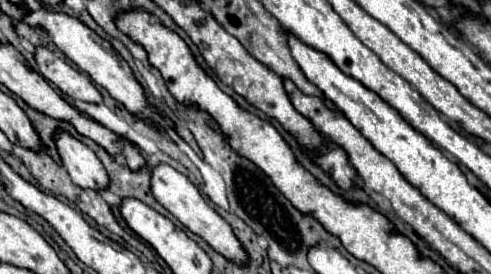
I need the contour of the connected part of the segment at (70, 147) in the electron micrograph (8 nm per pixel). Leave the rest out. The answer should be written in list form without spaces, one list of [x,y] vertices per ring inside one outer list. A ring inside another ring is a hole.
[[[58,130],[56,146],[76,186],[90,188],[96,192],[108,188],[108,172],[88,146],[84,146],[64,130]]]

